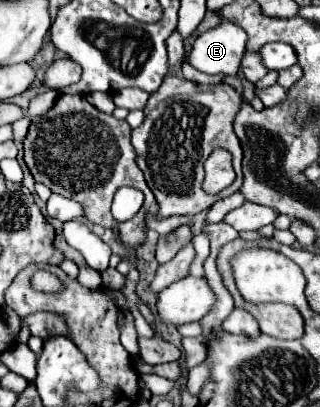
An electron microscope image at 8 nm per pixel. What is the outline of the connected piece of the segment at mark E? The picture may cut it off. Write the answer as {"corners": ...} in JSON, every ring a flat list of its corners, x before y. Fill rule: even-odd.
{"corners":[[219,23,193,43,187,63,207,75,237,75,247,35,235,23]]}

